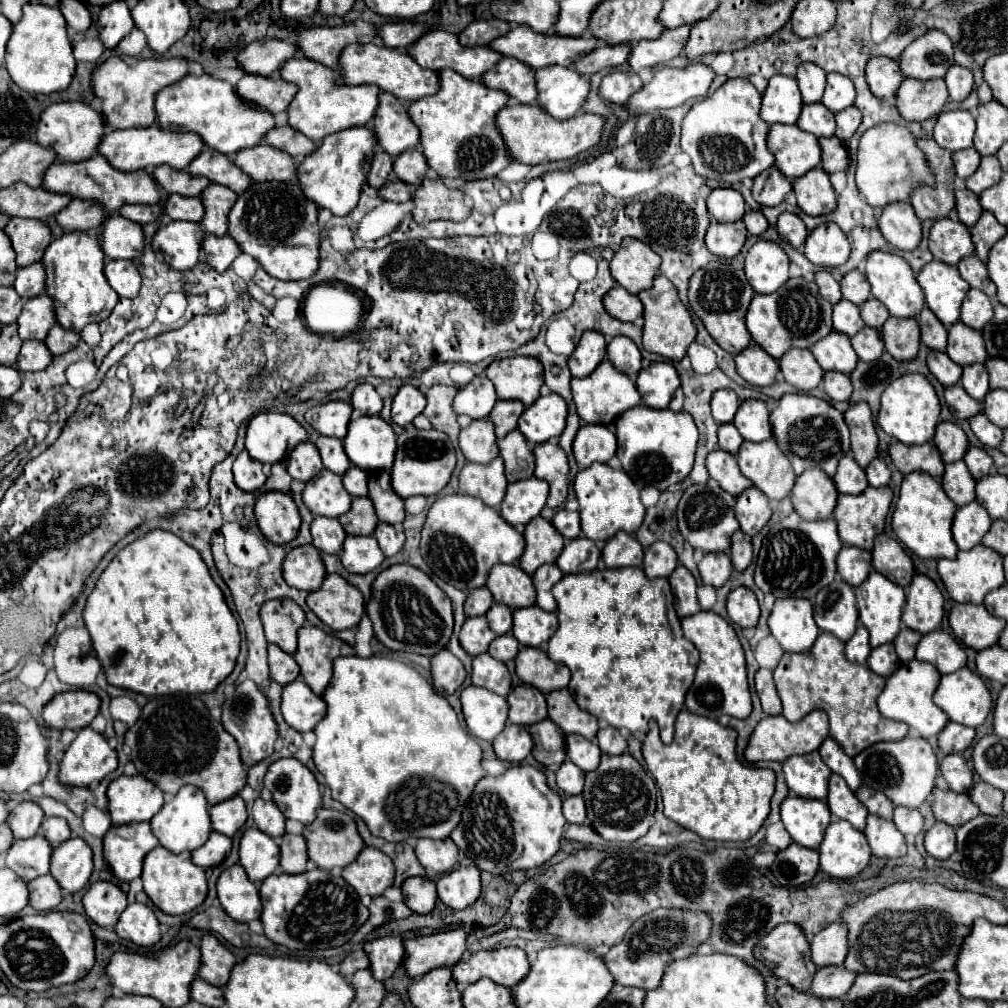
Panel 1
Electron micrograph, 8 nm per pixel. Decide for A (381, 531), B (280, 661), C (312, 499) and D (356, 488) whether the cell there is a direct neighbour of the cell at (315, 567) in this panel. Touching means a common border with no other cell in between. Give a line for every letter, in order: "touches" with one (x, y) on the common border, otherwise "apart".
A: apart
B: apart
C: apart
D: apart

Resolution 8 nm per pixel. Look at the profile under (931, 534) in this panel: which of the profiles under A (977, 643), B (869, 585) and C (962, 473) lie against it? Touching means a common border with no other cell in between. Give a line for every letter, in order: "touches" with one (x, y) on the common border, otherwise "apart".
A: apart
B: apart
C: touches (948, 495)

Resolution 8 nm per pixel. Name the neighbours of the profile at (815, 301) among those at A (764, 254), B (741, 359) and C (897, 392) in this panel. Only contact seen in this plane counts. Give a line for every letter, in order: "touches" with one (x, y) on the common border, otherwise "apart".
A: touches (774, 290)
B: touches (765, 351)
C: apart

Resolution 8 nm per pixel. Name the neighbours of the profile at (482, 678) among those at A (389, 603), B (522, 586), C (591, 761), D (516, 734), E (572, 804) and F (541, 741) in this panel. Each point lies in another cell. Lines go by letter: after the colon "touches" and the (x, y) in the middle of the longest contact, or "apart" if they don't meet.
A: apart
B: apart
C: apart
D: apart
E: apart
F: apart

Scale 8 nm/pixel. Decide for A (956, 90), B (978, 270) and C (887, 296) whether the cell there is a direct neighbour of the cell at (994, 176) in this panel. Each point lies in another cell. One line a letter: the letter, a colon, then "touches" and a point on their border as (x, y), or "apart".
A: apart
B: apart
C: apart

